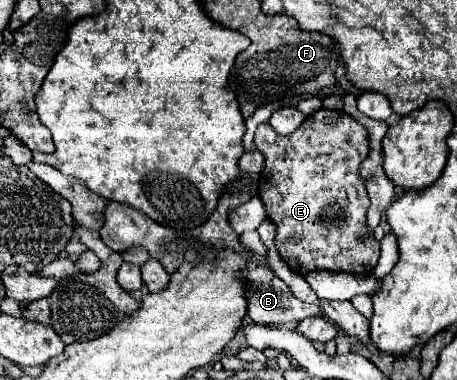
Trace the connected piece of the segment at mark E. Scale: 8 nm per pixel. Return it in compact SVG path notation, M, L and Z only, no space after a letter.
M319 109L317 113L309 115L289 137L281 137L269 123L261 123L255 131L255 147L265 157L265 167L259 173L259 197L265 205L267 217L277 227L275 247L283 261L299 275L317 269L371 275L371 269L379 259L379 243L373 235L361 241L361 237L367 235L365 213L369 209L367 189L363 187L359 175L361 161L369 153L365 127L347 113Z

